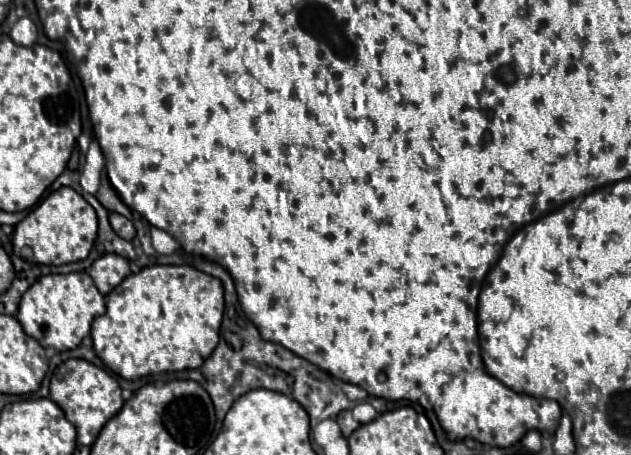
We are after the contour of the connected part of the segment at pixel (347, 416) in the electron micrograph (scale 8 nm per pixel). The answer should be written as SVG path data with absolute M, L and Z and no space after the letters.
M343 411L343 413L339 413L339 417L337 417L337 423L339 423L339 427L341 427L341 433L345 435L345 437L349 437L357 427L359 427L359 423L351 417L351 411Z

